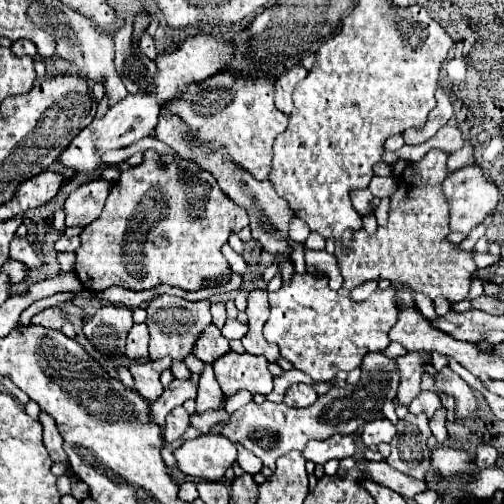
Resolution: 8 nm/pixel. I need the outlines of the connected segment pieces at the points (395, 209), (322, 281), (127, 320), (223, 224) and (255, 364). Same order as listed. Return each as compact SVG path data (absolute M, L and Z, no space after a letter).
M432 149L420 161L406 165L398 179L398 189L390 197L388 225L378 227L374 235L360 229L358 233L346 233L346 237L342 237L342 247L346 251L336 245L334 255L338 257L344 277L344 289L350 291L372 279L386 279L394 285L410 285L430 299L436 295L444 295L452 301L468 297L470 279L478 267L474 263L474 253L462 251L448 241L450 205L442 193L442 181L448 177L448 155L450 153L442 149Z
M294 273L290 283L282 285L276 293L268 293L270 317L264 325L264 339L278 345L280 355L290 361L296 369L308 373L314 381L332 381L338 371L352 371L360 367L362 357L372 351L384 351L390 345L388 331L398 321L398 295L392 287L374 291L366 301L352 301L338 295L328 287L326 275Z
M108 303L84 325L84 333L98 351L122 355L126 347L126 335L132 325L130 307Z
M148 149L142 165L122 171L102 215L84 227L74 273L90 291L114 285L144 291L162 283L200 291L206 281L228 281L230 265L220 249L230 233L238 233L246 225L246 209L226 197L208 171L200 171L182 157L174 159Z
M228 351L226 355L222 355L222 359L216 359L212 365L226 397L234 395L240 389L248 389L252 395L268 395L272 391L272 373L268 371L266 357L250 353L240 355Z

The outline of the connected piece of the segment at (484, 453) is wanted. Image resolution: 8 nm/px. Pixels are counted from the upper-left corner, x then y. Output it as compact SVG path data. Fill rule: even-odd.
M480 443L476 447L476 465L478 467L492 467L496 459L498 459L498 453L490 443Z

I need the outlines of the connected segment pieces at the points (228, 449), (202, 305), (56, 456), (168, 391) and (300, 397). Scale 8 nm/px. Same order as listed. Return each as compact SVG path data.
M200 435L200 437L192 439L192 441L186 441L180 449L176 449L174 457L178 461L178 467L186 475L208 479L208 481L220 481L224 477L226 469L236 463L236 445L230 443L222 435Z
M156 295L154 299L150 299L146 311L148 311L146 325L150 329L150 357L154 361L162 359L162 357L182 361L192 351L192 347L194 347L198 335L204 331L204 327L212 323L208 299L190 303L190 301L174 297L174 295Z
M40 413L40 419L38 419L42 425L44 425L44 445L50 453L50 457L54 461L66 461L66 453L62 449L62 435L58 433L58 427L54 423L54 419L48 415L48 413Z
M174 379L162 393L162 397L154 403L150 403L150 411L152 411L152 419L156 425L164 427L164 419L166 415L176 407L176 405L182 405L186 399L196 399L196 391L198 391L198 385L192 383L190 379L188 381L180 381L180 379Z
M304 383L292 385L284 395L284 403L290 407L310 407L316 399L318 399L318 393L314 391L314 387Z

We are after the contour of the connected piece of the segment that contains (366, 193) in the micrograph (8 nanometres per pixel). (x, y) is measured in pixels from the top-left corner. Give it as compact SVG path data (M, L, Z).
M356 189L354 193L350 193L350 199L352 199L354 209L356 209L360 215L370 215L370 213L372 213L372 207L370 207L372 193L370 193L370 189Z

